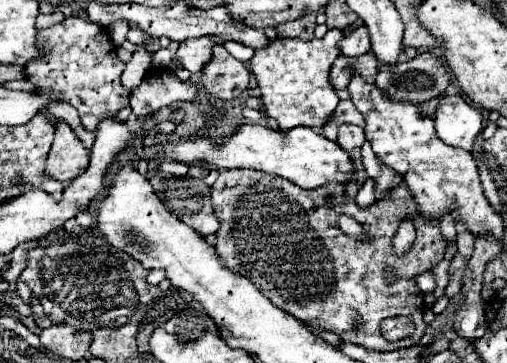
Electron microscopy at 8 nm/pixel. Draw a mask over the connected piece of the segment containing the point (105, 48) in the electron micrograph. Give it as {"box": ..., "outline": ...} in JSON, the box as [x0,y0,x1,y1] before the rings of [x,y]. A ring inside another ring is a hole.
{"box":[26,16,130,132],"outline":[[[68,16],[61,23],[40,30],[38,40],[42,40],[46,48],[54,48],[54,52],[50,52],[46,60],[30,62],[26,66],[26,78],[40,86],[38,92],[50,92],[58,96],[58,100],[72,104],[78,110],[86,130],[94,132],[102,120],[116,116],[122,108],[128,106],[130,90],[120,82],[124,62],[118,60],[116,46],[112,44],[104,26]]]}

